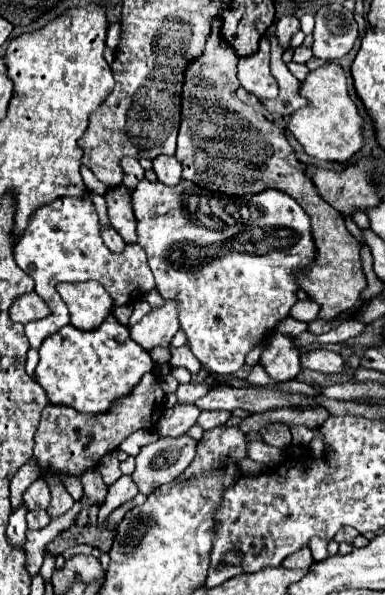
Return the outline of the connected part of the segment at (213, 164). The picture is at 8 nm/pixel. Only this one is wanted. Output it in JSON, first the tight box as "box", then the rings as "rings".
{"box":[176,16,366,320],"rings":[[[220,16],[212,22],[212,32],[208,34],[202,56],[194,58],[184,74],[182,124],[176,148],[176,158],[184,166],[182,178],[224,194],[252,194],[264,188],[278,188],[290,194],[310,216],[312,236],[318,248],[316,262],[302,272],[300,288],[322,306],[320,318],[330,320],[340,312],[360,308],[360,292],[366,288],[366,276],[362,272],[358,240],[346,230],[342,214],[322,200],[284,132],[264,114],[238,100],[238,56],[222,42],[218,30],[222,30]]]}

